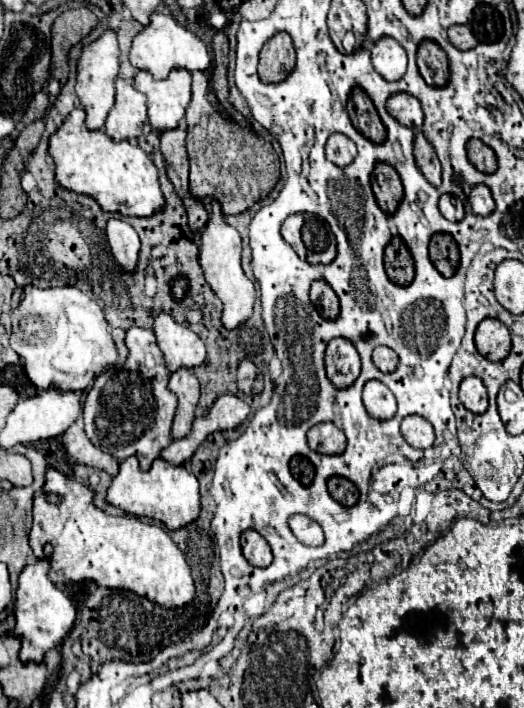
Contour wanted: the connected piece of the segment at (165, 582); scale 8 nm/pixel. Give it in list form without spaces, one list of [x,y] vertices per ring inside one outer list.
[[[54,468],[46,470],[46,484],[42,492],[34,496],[34,524],[30,530],[30,546],[36,558],[44,558],[44,544],[52,546],[48,572],[50,580],[54,584],[94,580],[98,586],[104,588],[124,588],[140,596],[148,596],[148,600],[156,600],[156,604],[166,608],[192,602],[196,598],[196,592],[190,568],[184,560],[184,554],[172,542],[168,532],[156,524],[146,524],[134,516],[110,516],[92,504],[92,496],[94,492],[88,486],[66,478]]]

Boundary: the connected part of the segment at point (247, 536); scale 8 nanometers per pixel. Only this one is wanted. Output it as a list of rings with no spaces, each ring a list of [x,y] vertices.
[[[246,530],[240,536],[240,544],[242,544],[242,554],[244,558],[258,568],[266,568],[272,562],[272,550],[268,546],[268,542],[256,532],[256,530]]]

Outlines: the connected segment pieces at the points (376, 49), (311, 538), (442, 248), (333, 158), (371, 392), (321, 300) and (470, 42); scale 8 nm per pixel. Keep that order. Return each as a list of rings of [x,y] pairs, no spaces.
[[[382,36],[372,46],[372,64],[386,80],[400,80],[406,72],[406,52],[390,36]]]
[[[294,514],[288,518],[288,526],[292,534],[306,546],[320,546],[324,542],[324,534],[318,522],[310,520],[304,514]]]
[[[436,232],[438,236],[440,236],[440,246],[436,246],[436,250],[438,250],[438,272],[442,274],[442,276],[452,276],[454,272],[456,272],[456,268],[458,268],[458,264],[460,264],[460,250],[458,250],[458,244],[456,244],[456,240],[450,236],[450,234],[446,234],[446,232]]]
[[[332,134],[326,142],[326,158],[336,166],[348,166],[356,158],[356,144],[344,134]]]
[[[368,380],[364,384],[362,398],[368,414],[376,416],[378,420],[388,420],[396,412],[396,398],[380,380]]]
[[[314,280],[312,282],[312,288],[310,288],[310,300],[314,302],[316,310],[324,316],[324,318],[330,318],[334,320],[338,316],[338,296],[334,294],[334,290],[330,288],[328,282],[324,280]]]
[[[450,26],[448,28],[448,38],[460,50],[470,50],[470,48],[474,48],[478,44],[468,26]]]

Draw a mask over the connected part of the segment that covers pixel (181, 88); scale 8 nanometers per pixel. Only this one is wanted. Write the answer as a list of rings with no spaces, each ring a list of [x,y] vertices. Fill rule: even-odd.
[[[174,68],[164,80],[154,80],[150,74],[134,76],[134,86],[148,98],[148,120],[158,134],[176,128],[184,118],[190,104],[190,82],[190,72],[182,68]]]

